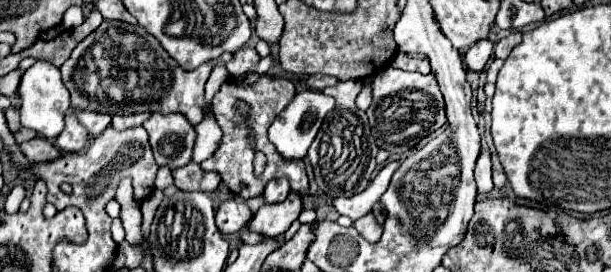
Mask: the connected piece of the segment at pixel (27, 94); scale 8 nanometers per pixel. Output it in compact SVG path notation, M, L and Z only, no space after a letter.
M37 62L29 70L25 70L21 84L19 84L19 96L21 96L21 124L25 128L35 130L39 136L47 140L55 140L63 132L63 118L69 112L69 92L61 82L59 70L53 64Z

